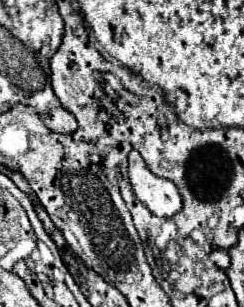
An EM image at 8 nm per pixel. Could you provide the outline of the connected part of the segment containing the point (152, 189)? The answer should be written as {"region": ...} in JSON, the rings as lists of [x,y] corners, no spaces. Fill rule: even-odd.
{"region":[[[130,152],[128,172],[136,198],[156,216],[170,218],[182,208],[182,198],[172,180],[160,178],[146,166],[140,152]]]}

